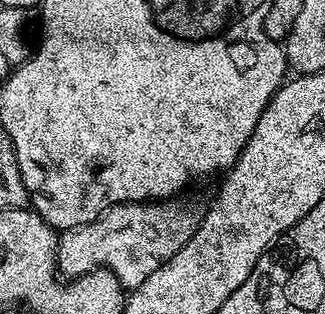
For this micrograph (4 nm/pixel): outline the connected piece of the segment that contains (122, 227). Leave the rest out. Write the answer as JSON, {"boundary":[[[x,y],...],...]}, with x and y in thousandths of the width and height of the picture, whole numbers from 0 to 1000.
{"boundary":[[[542,640],[366,646],[302,694],[225,736],[182,739],[172,844],[188,879],[234,889],[280,863],[345,863],[385,920],[437,908],[486,844],[511,844],[609,720],[609,685],[551,659]]]}

